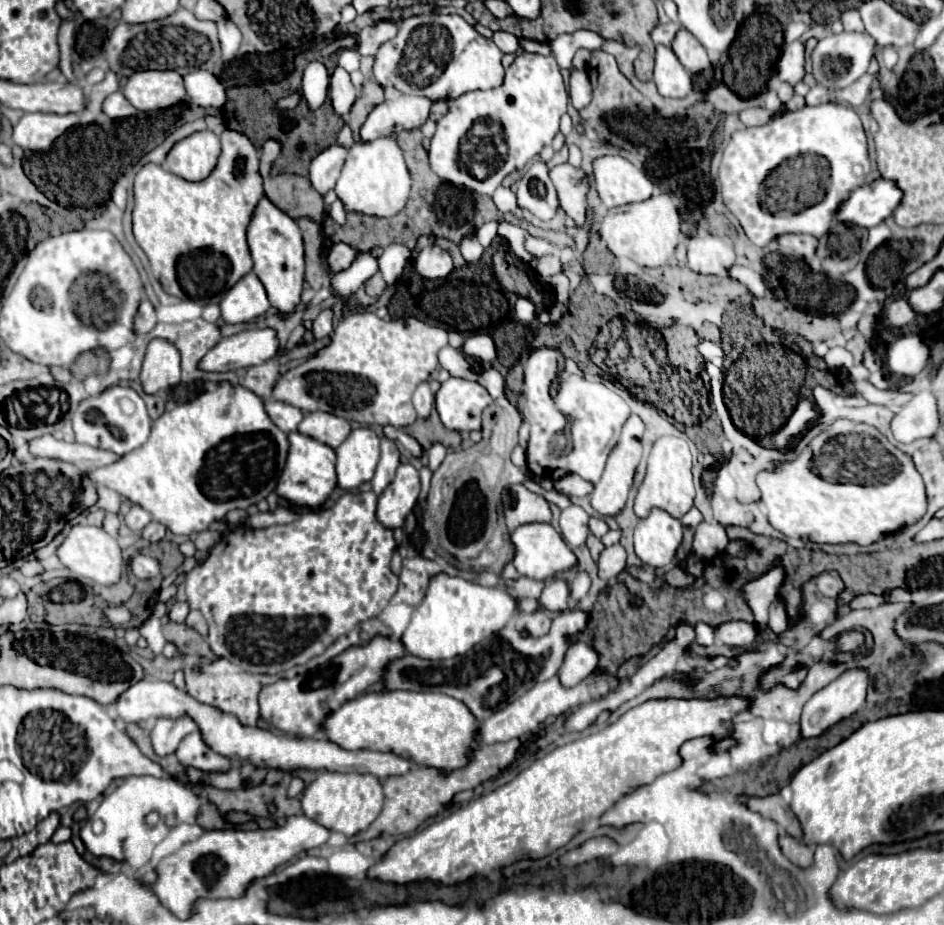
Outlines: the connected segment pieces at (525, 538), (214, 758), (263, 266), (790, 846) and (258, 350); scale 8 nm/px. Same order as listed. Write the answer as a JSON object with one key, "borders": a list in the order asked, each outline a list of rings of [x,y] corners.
{"borders":[[[[527,523],[517,527],[511,533],[511,543],[515,547],[513,565],[519,575],[531,577],[531,579],[547,579],[557,571],[567,571],[575,565],[575,555],[567,547],[567,543],[561,539],[561,535],[549,525],[549,523]]],[[[201,731],[189,733],[189,737],[185,737],[177,747],[175,755],[183,767],[195,767],[203,773],[227,773],[233,769],[233,761],[229,761],[229,757],[221,757],[205,745]]],[[[265,195],[257,203],[251,223],[247,227],[247,243],[253,255],[253,273],[265,285],[269,295],[269,303],[289,313],[301,302],[301,289],[303,289],[303,273],[305,273],[305,255],[303,255],[303,239],[297,227],[297,221],[277,209]]],[[[779,833],[779,847],[781,847],[783,855],[799,867],[809,867],[813,861],[815,847],[811,847],[803,841],[797,841],[795,837],[789,837],[787,833]]],[[[249,329],[225,337],[201,361],[205,371],[231,371],[241,367],[263,365],[279,353],[281,345],[275,329]]]]}

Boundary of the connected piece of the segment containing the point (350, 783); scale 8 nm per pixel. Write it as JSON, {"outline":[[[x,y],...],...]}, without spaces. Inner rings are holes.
{"outline":[[[321,771],[317,779],[303,791],[303,813],[313,821],[325,825],[331,831],[339,831],[347,837],[365,831],[383,807],[383,785],[371,773],[329,773]]]}

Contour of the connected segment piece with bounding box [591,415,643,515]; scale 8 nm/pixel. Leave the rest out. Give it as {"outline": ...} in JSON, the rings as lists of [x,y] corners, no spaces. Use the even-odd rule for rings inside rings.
{"outline":[[[637,415],[629,417],[627,423],[623,425],[623,431],[621,431],[621,437],[619,437],[615,449],[611,451],[611,455],[607,459],[605,471],[603,471],[599,483],[595,485],[593,493],[591,493],[591,505],[597,513],[615,515],[623,509],[623,505],[627,501],[627,495],[629,495],[629,489],[631,489],[631,483],[633,483],[635,469],[641,461],[641,435],[643,435],[643,421]]]}

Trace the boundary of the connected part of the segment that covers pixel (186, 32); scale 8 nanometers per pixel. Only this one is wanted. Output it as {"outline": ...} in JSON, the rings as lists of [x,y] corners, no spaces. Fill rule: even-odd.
{"outline":[[[179,9],[177,13],[139,25],[119,23],[105,47],[109,69],[119,77],[129,77],[135,71],[145,69],[173,69],[181,75],[195,71],[203,61],[203,69],[213,69],[221,65],[221,45],[217,37],[217,25],[211,21],[199,21],[191,11]]]}

